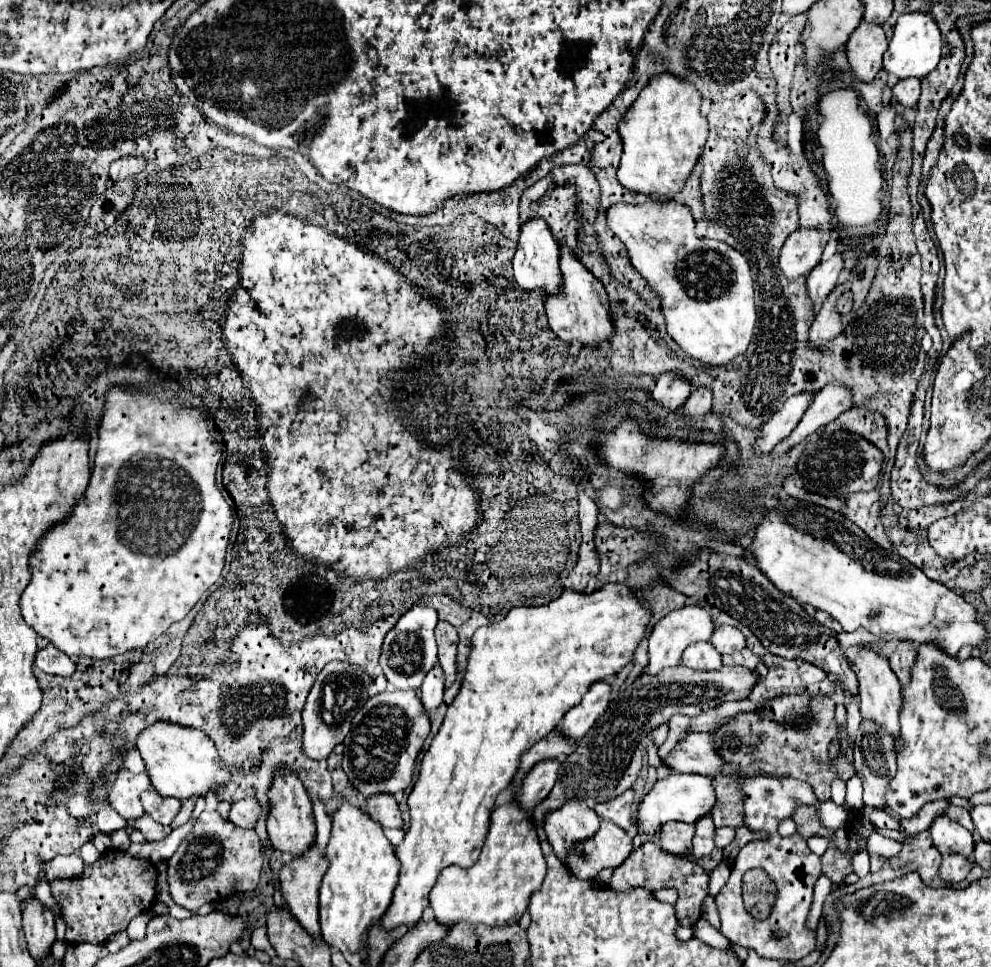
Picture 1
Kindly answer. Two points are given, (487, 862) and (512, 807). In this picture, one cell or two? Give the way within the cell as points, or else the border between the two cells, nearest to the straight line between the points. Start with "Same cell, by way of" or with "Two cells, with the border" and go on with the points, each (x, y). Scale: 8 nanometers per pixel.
Same cell, by way of (490, 863), (491, 847)

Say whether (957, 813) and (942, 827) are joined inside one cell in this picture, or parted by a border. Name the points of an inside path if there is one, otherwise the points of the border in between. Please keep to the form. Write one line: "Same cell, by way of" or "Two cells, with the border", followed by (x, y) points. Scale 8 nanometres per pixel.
Two cells, with the border (945, 813), (948, 814), (952, 819), (954, 819), (954, 821), (961, 823), (966, 829), (968, 829), (968, 831), (974, 833)

